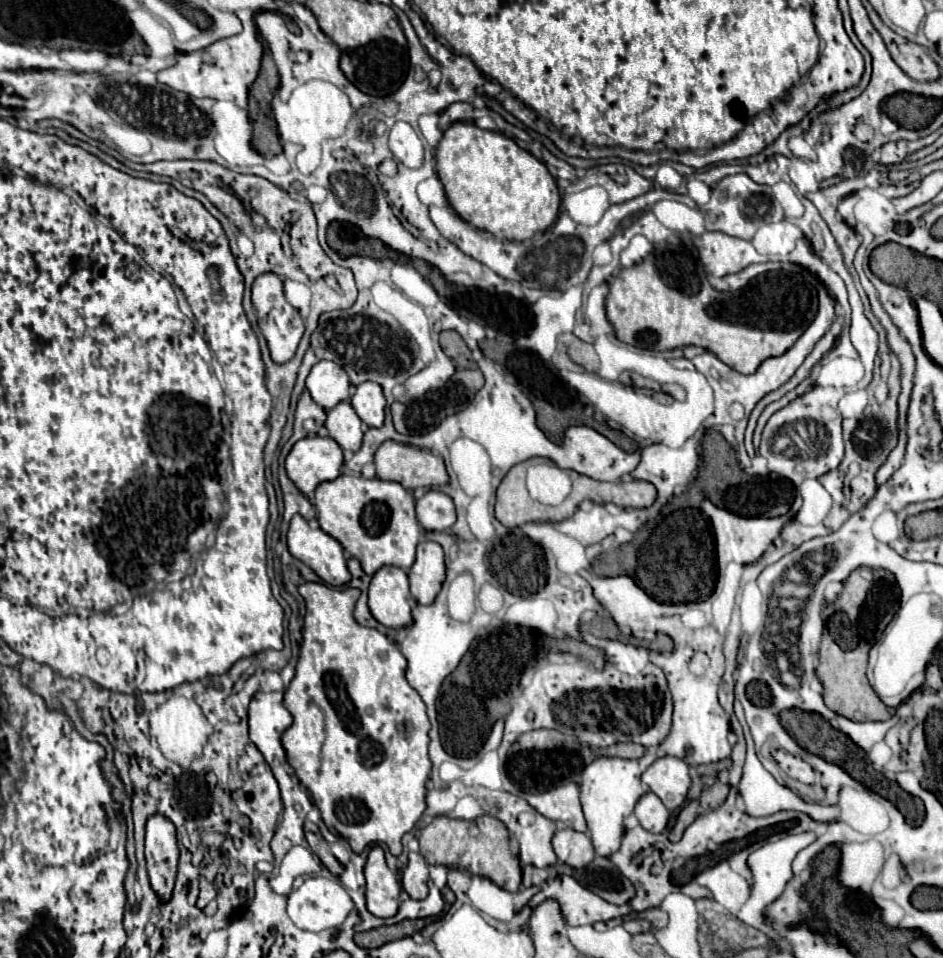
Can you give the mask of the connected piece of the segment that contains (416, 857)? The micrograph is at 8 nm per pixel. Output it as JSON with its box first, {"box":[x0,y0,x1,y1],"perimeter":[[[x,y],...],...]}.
{"box":[401,853,429,899],"perimeter":[[[409,853],[409,863],[401,877],[403,891],[409,893],[411,899],[425,899],[429,893],[429,865],[419,853]]]}

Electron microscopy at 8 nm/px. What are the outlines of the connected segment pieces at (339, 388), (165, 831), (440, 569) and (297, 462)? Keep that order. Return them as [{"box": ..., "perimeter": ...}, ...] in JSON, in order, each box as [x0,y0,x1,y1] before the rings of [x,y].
[{"box":[307,361,351,411],"perimeter":[[[333,361],[315,363],[307,377],[307,383],[313,401],[325,411],[333,409],[339,401],[345,401],[351,395],[351,381],[345,369]]]},{"box":[145,813,179,901],"perimeter":[[[155,813],[147,819],[145,857],[151,887],[161,901],[167,901],[171,897],[177,875],[179,847],[175,839],[175,825],[161,813]]]},{"box":[409,541,445,605],"perimeter":[[[435,541],[417,545],[417,559],[409,569],[411,595],[421,605],[431,605],[445,581],[444,551]]]},{"box":[285,437,343,495],"perimeter":[[[305,437],[293,445],[285,459],[289,479],[309,495],[319,483],[341,475],[343,451],[331,437]]]}]

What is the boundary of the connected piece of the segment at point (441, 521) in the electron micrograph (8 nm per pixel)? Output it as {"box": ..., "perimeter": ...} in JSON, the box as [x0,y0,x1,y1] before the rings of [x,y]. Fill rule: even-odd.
{"box":[417,491,455,531],"perimeter":[[[427,491],[417,503],[417,521],[427,531],[447,531],[455,523],[455,505],[443,491]]]}

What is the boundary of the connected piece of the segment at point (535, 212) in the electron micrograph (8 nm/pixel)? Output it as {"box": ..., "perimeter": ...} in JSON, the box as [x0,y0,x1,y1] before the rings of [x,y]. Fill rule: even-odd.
{"box":[435,123,561,239],"perimeter":[[[453,123],[437,145],[435,169],[459,217],[499,239],[531,239],[559,215],[561,193],[547,167],[503,133],[479,129],[475,123]]]}

